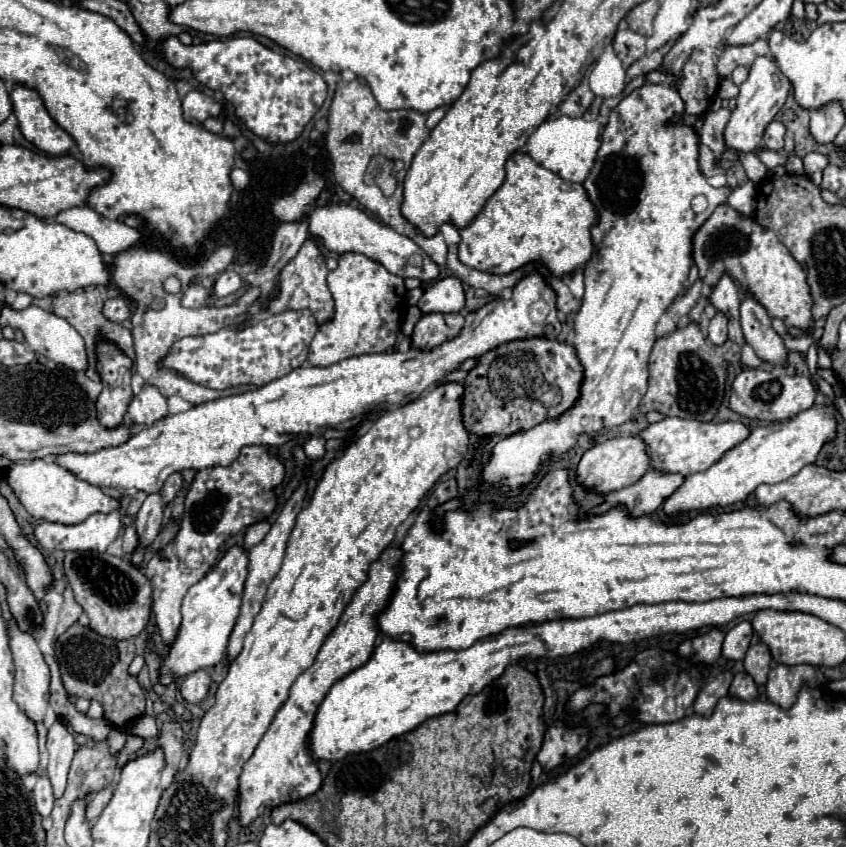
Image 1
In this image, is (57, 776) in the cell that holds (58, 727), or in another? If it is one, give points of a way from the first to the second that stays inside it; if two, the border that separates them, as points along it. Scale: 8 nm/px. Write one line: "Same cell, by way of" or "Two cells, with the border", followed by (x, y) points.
Same cell, by way of (59, 774)

